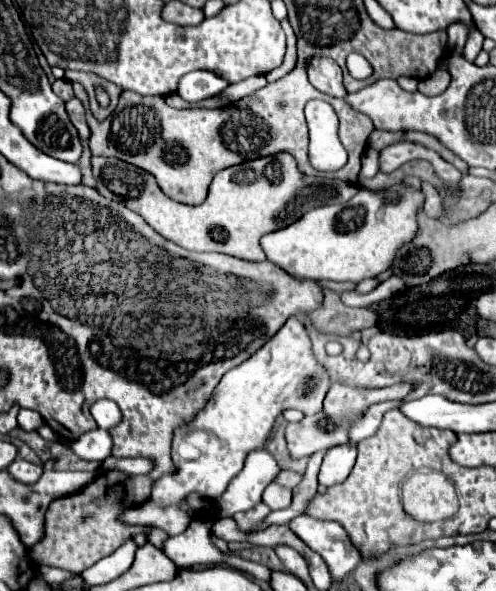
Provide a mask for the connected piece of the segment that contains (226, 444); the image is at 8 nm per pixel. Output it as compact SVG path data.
M290 317L282 329L256 351L256 355L230 369L220 379L204 409L174 431L174 471L152 481L150 505L124 509L120 521L124 525L154 525L164 529L168 535L180 535L190 523L190 517L176 507L180 499L192 493L206 499L220 497L230 479L242 471L246 457L264 447L274 419L284 409L298 409L304 415L316 415L322 409L326 393L326 373L322 373L322 367L312 357L306 327L298 317Z

